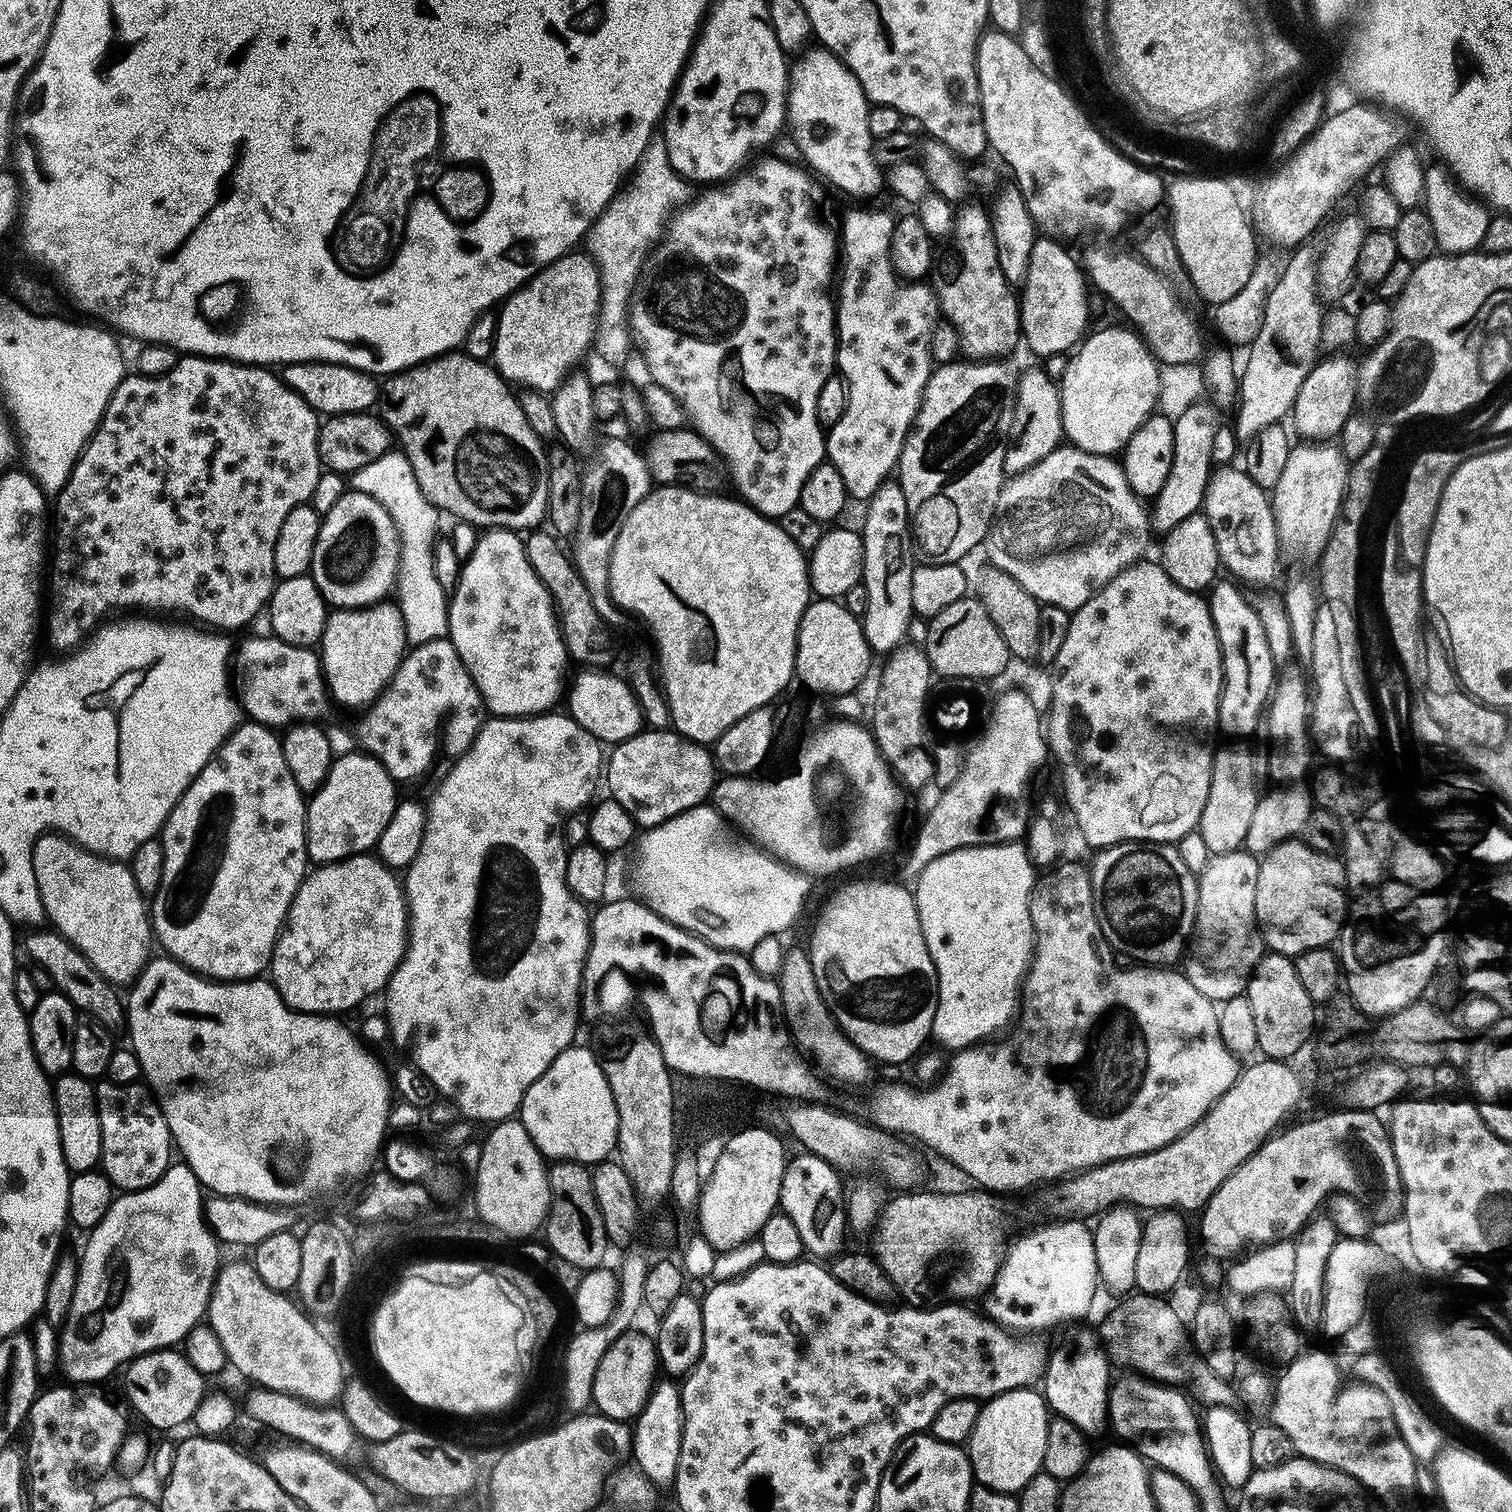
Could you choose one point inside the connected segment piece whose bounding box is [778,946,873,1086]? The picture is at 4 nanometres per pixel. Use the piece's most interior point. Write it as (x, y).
(811, 1023)

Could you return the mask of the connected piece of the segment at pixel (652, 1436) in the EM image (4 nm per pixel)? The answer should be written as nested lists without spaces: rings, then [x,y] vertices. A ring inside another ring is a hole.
[[[670,1380],[657,1383],[634,1424],[632,1458],[635,1467],[657,1488],[673,1487],[681,1460],[684,1408],[681,1406],[681,1389]]]

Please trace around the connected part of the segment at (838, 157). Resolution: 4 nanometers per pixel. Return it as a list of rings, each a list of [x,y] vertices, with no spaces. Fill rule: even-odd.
[[[793,63],[789,73],[788,93],[788,130],[794,138],[794,142],[808,162],[807,167],[815,174],[819,174],[823,181],[829,185],[834,184],[844,193],[862,198],[864,202],[881,194],[886,188],[886,176],[883,169],[874,161],[874,149],[876,136],[872,134],[870,122],[871,103],[857,76],[847,67],[842,68],[800,68]]]

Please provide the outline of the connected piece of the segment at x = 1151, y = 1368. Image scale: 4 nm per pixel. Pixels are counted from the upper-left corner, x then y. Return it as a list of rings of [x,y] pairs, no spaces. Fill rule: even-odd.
[[[1136,1294],[1131,1298],[1125,1299],[1121,1303],[1125,1304],[1101,1328],[1098,1328],[1098,1335],[1109,1357],[1117,1365],[1119,1365],[1118,1363],[1125,1364],[1128,1367],[1125,1369],[1131,1370],[1133,1373],[1147,1379],[1154,1380],[1157,1384],[1169,1386],[1192,1384],[1193,1390],[1196,1391],[1197,1397],[1195,1396],[1195,1399],[1197,1401],[1200,1399],[1204,1406],[1208,1408],[1226,1407],[1235,1409],[1237,1407],[1236,1404],[1238,1404],[1237,1389],[1229,1381],[1220,1380],[1208,1369],[1207,1364],[1198,1358],[1197,1353],[1190,1347],[1190,1332],[1186,1327],[1186,1320],[1184,1324],[1183,1318],[1167,1304],[1168,1302],[1167,1299],[1158,1296],[1145,1296],[1143,1294]]]

